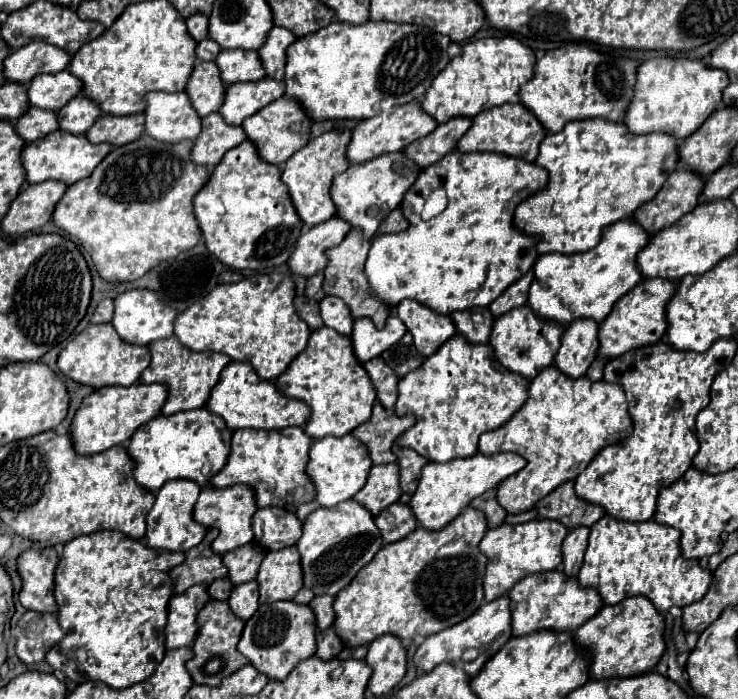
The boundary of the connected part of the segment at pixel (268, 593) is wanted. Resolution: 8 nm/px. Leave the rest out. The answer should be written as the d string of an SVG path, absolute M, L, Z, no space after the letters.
M289 546L279 552L269 552L261 562L257 582L259 582L261 604L291 600L303 588L299 550L295 546Z

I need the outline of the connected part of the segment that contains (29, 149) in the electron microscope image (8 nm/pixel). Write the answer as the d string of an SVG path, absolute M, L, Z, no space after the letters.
M57 130L41 140L35 140L25 146L23 150L23 166L27 172L27 182L37 184L45 180L61 180L65 184L73 184L77 180L83 180L85 176L91 176L95 166L105 158L111 150L111 144L91 144L87 142L85 134L77 136L65 130Z

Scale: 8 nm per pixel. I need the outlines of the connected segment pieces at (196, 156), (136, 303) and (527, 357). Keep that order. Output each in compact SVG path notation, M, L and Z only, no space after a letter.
M219 112L203 118L203 130L193 146L193 162L205 166L217 166L221 158L235 146L247 140L247 134L241 126L231 126L223 120Z
M135 288L135 290L123 292L121 296L115 298L115 316L113 316L111 324L115 326L121 340L125 340L129 344L147 346L147 344L151 344L155 340L173 336L175 318L177 318L177 310L171 308L169 304L165 304L153 290Z
M519 306L495 318L489 342L495 350L497 360L507 370L521 374L527 380L533 380L543 368L553 364L553 358L561 346L563 332L565 326L561 326L559 322L545 322L545 318L537 318L537 314L533 314L529 306Z

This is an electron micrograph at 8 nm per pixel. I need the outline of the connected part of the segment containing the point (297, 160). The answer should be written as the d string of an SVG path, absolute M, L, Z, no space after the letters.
M331 130L321 134L319 138L311 138L305 148L301 148L297 154L293 154L285 166L283 166L283 182L289 188L289 194L293 198L293 204L297 208L297 214L305 224L321 224L335 216L335 204L331 200L329 188L333 182L333 176L339 172L345 172L349 168L349 160L345 156L345 150L351 142L351 130Z

